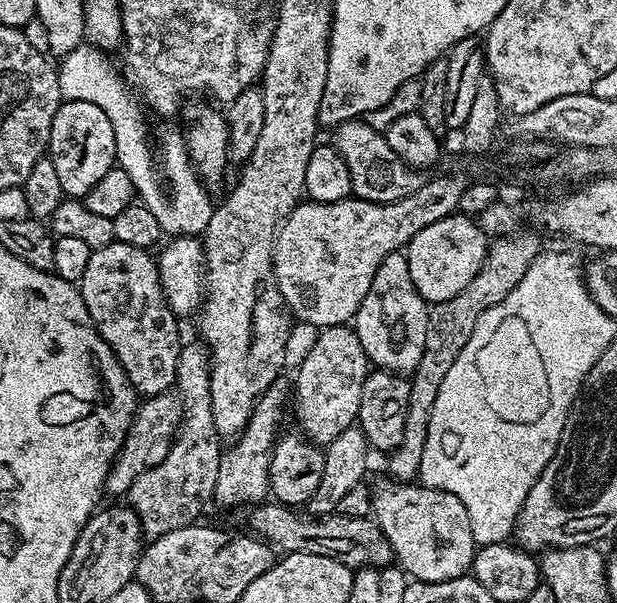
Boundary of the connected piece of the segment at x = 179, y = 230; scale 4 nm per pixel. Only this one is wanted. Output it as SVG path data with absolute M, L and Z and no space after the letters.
M87 42L70 50L70 54L63 57L58 64L61 97L74 102L94 102L94 106L98 106L98 110L102 110L102 114L110 118L110 126L114 126L116 164L126 170L126 174L130 174L130 182L134 182L139 203L146 205L153 212L154 218L158 218L161 233L172 238L203 237L206 226L210 226L214 200L208 197L209 189L196 175L196 168L188 156L187 147L180 143L168 144L164 148L164 172L168 175L169 186L172 187L172 201L168 201L168 196L160 185L160 176L156 173L156 164L152 161L152 148L148 145L144 116L140 112L132 112L133 93L126 85L125 79L116 74L104 56L105 53L101 49Z

